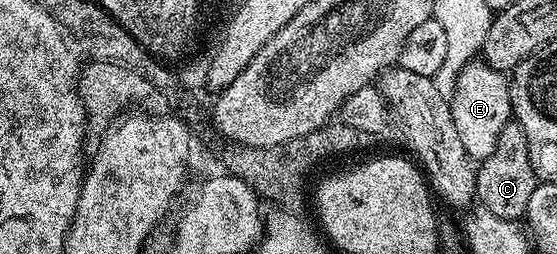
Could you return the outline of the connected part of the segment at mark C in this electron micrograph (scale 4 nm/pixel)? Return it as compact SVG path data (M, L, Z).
M509 121L503 132L499 132L495 152L491 152L491 156L487 156L479 163L476 167L476 176L475 198L484 210L512 222L524 219L528 215L531 192L535 192L539 179L531 168L531 152L527 152L527 132L523 132L517 121Z

